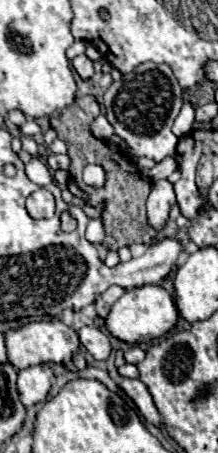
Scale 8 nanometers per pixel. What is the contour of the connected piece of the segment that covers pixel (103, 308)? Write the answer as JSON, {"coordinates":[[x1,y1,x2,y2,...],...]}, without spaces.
{"coordinates":[[118,285,106,289,106,291,96,299,96,303,94,303,96,313,98,313,100,317,106,317,108,311,110,311,110,307,112,307,112,303,114,303,120,295,124,295,124,291,126,291,126,289,124,289,124,287,118,287]]}

